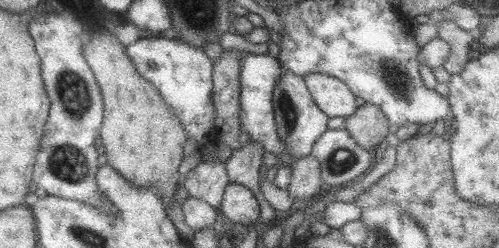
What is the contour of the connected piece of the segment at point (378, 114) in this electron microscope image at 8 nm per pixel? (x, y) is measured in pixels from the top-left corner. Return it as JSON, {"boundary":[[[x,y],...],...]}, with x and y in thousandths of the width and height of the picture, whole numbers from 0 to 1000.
{"boundary":[[[729,419],[691,472],[689,508],[721,593],[743,605],[768,573],[780,532],[780,484],[762,431]]]}

